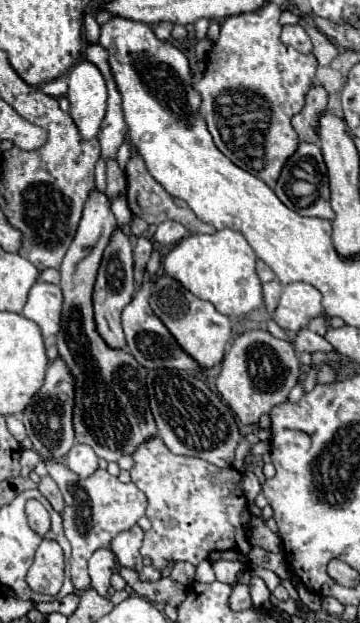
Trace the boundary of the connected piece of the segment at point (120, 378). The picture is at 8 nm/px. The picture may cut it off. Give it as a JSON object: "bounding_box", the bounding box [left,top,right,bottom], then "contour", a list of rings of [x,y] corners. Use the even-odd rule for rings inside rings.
{"bounding_box":[57,190,155,462],"contour":[[[91,190],[89,198],[83,208],[83,218],[79,222],[77,234],[63,258],[61,264],[61,290],[65,296],[63,302],[63,320],[61,320],[61,332],[57,334],[57,348],[59,348],[59,358],[65,362],[69,374],[75,380],[75,408],[73,408],[73,426],[75,426],[75,438],[79,444],[87,444],[95,450],[95,454],[107,462],[117,462],[121,456],[133,454],[133,450],[155,436],[155,420],[149,410],[149,400],[147,400],[147,388],[145,388],[145,366],[141,366],[129,352],[111,348],[107,342],[101,338],[95,326],[95,314],[93,314],[93,284],[95,284],[95,274],[103,256],[103,250],[117,228],[115,214],[111,212],[111,202],[105,192],[101,190]]]}

